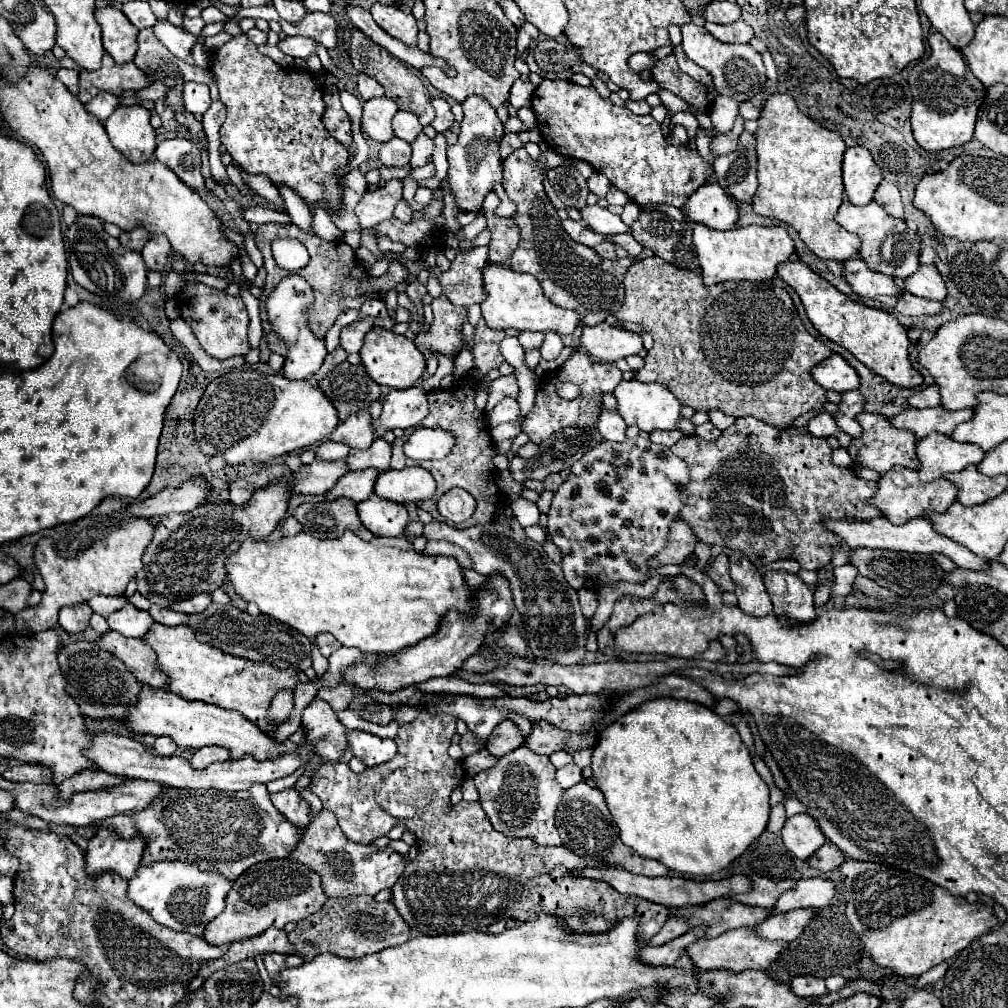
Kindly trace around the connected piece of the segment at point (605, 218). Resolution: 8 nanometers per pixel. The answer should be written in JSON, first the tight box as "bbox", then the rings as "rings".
{"bbox":[579,205,631,235],"rings":[[[585,205],[583,209],[579,209],[581,213],[581,219],[587,223],[587,227],[591,227],[593,231],[601,233],[601,235],[617,235],[617,233],[625,233],[625,231],[631,231],[619,215],[613,215],[609,209],[603,209],[599,205],[595,207],[589,207]]]}

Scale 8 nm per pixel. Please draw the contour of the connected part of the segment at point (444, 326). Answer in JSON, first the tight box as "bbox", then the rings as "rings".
{"bbox":[415,295,467,359],"rings":[[[445,295],[433,299],[433,323],[429,325],[427,333],[419,333],[415,337],[415,345],[421,353],[437,351],[453,359],[461,351],[461,325],[467,321],[467,309],[451,305]]]}

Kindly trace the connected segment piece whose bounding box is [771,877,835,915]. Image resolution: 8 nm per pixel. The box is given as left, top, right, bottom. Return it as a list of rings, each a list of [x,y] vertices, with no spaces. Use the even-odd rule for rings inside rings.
[[[811,877],[811,879],[801,879],[793,889],[783,893],[771,909],[771,913],[785,913],[791,909],[801,909],[801,907],[825,907],[831,903],[835,895],[835,881],[823,879],[823,877]]]

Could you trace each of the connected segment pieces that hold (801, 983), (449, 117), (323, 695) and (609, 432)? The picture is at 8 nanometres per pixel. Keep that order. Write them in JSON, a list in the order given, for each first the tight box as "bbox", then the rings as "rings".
[{"bbox":[791,975,827,997],"rings":[[[797,975],[797,979],[793,979],[791,987],[793,987],[795,995],[799,995],[799,997],[817,997],[827,991],[825,981],[817,979],[813,975]]]},{"bbox":[433,99,453,133],"rings":[[[433,99],[433,107],[435,107],[435,119],[433,119],[433,127],[439,131],[439,133],[443,133],[443,131],[447,131],[447,129],[451,129],[451,125],[453,125],[453,113],[451,113],[451,107],[449,107],[449,103],[445,101],[445,99]]]},{"bbox":[317,685,361,711],"rings":[[[337,685],[337,687],[319,689],[317,691],[317,699],[327,701],[333,707],[333,711],[341,711],[341,709],[345,709],[351,703],[351,699],[353,699],[355,693],[361,693],[361,689],[347,687],[347,685]]]},{"bbox":[599,409,625,441],"rings":[[[601,409],[599,413],[599,431],[607,441],[625,441],[625,421],[621,419],[621,415],[617,411],[609,411],[609,409]]]}]

